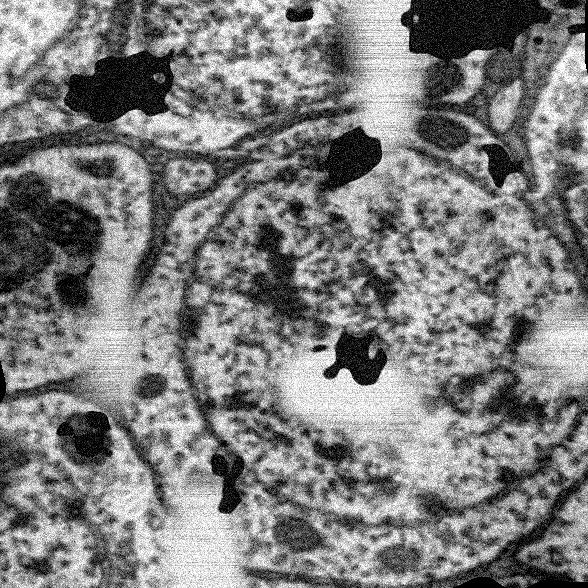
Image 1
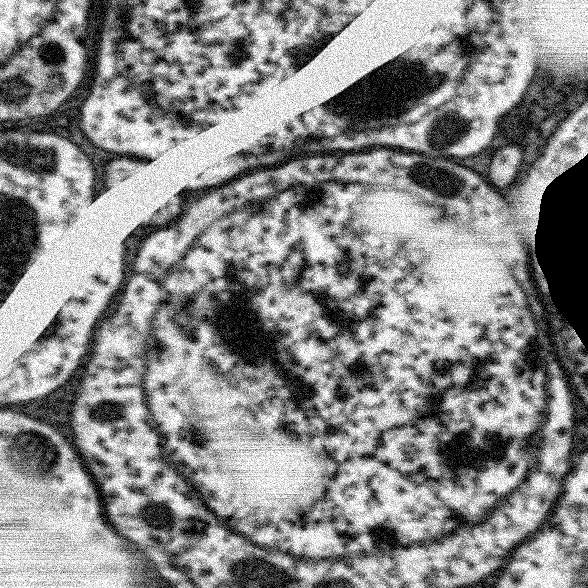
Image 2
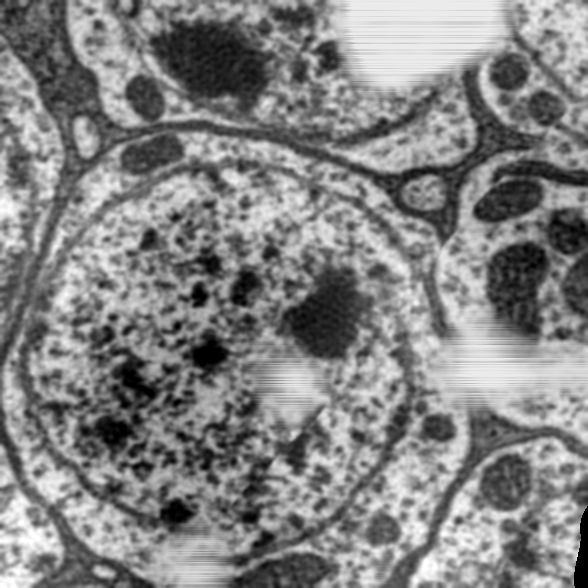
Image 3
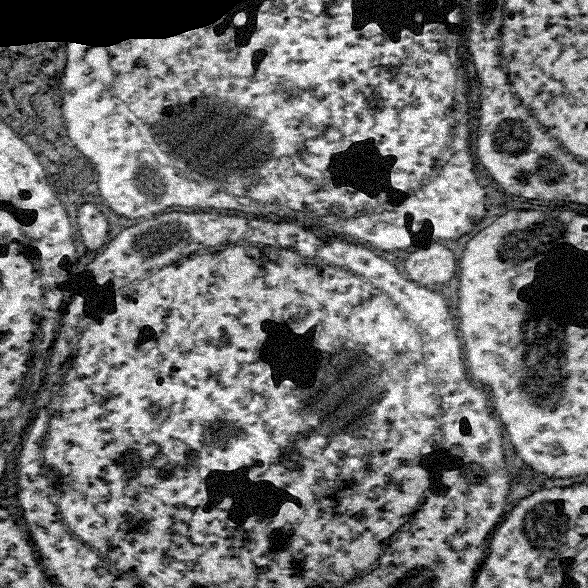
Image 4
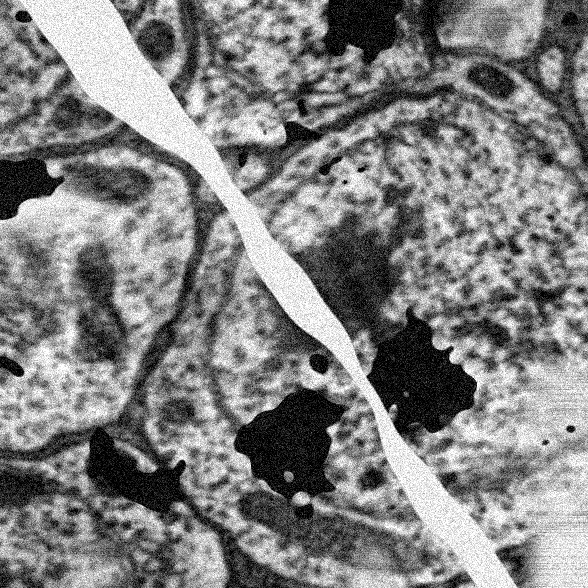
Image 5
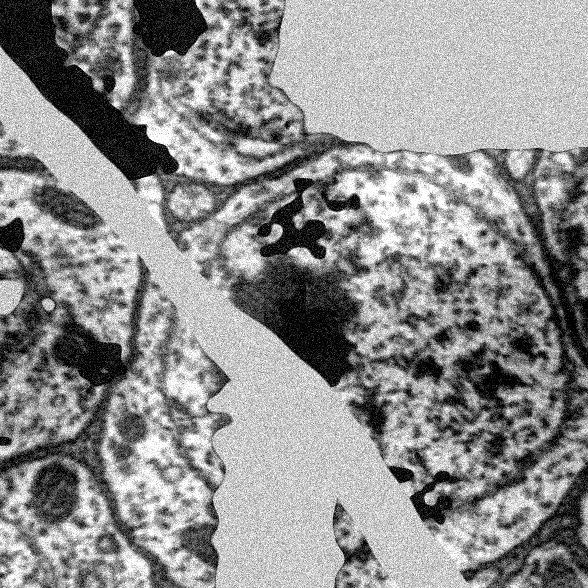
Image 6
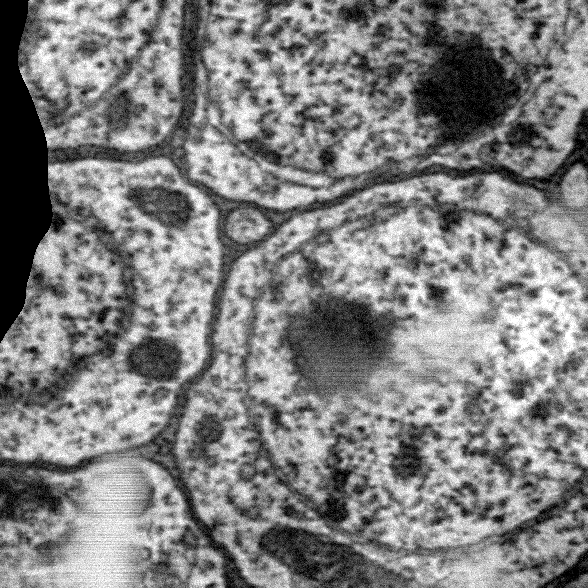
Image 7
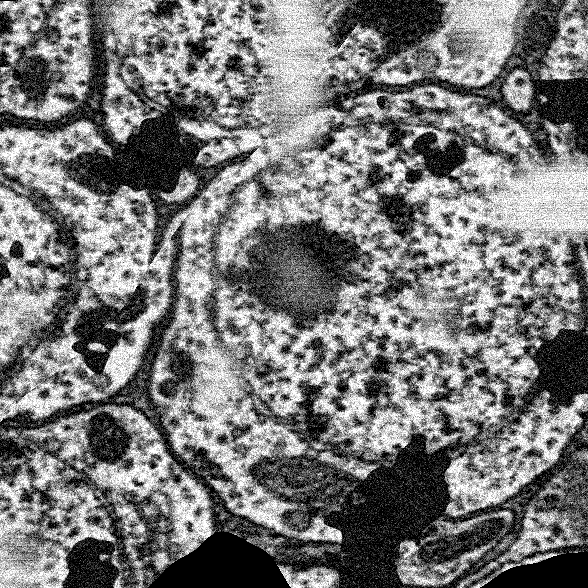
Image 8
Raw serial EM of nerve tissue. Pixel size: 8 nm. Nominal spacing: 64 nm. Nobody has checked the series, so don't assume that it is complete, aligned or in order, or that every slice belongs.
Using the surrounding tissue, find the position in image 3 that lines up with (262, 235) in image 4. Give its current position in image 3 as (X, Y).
(256, 157)

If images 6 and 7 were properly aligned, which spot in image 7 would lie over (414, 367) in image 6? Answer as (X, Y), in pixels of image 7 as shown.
(457, 399)

